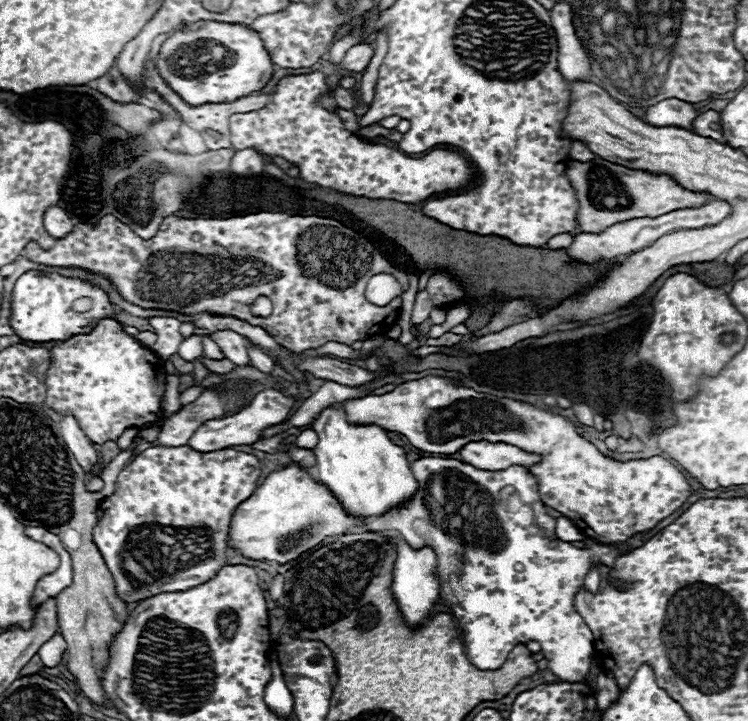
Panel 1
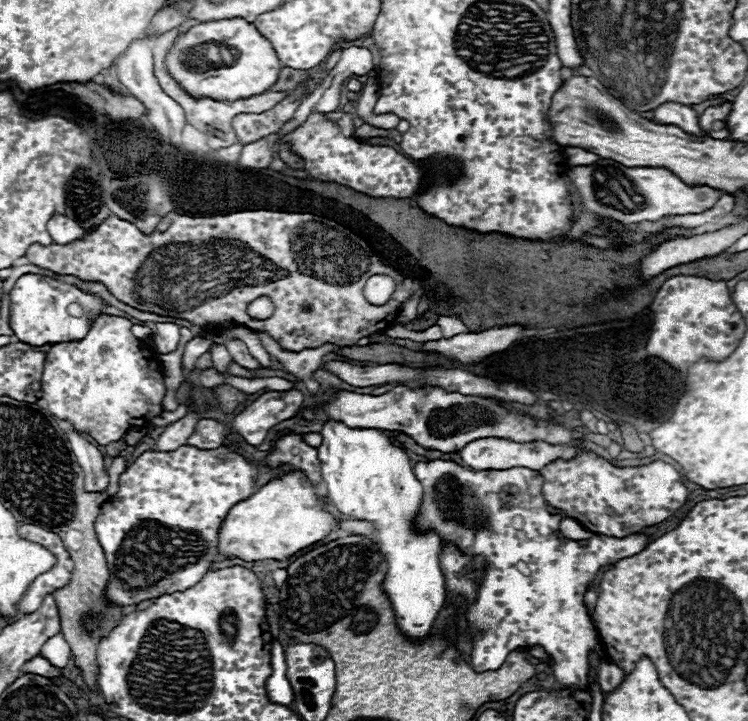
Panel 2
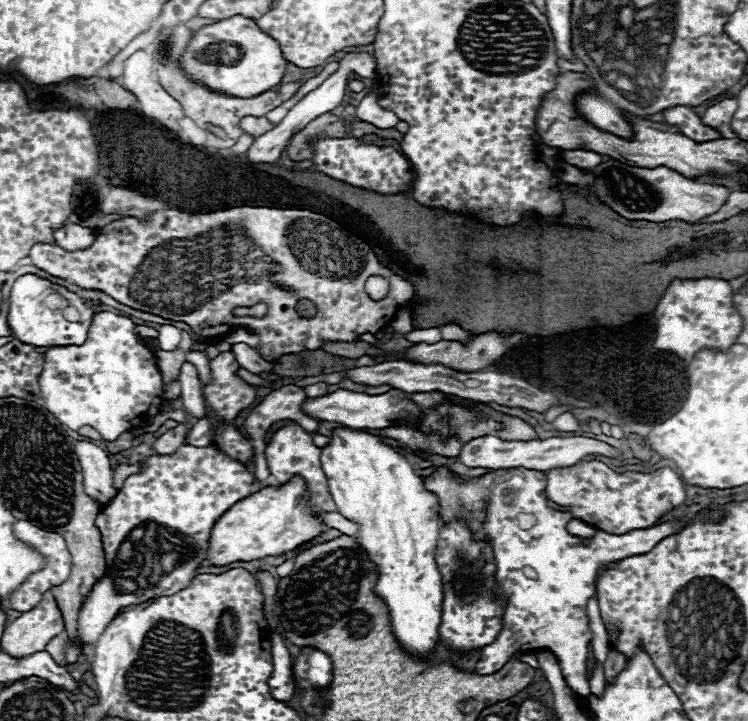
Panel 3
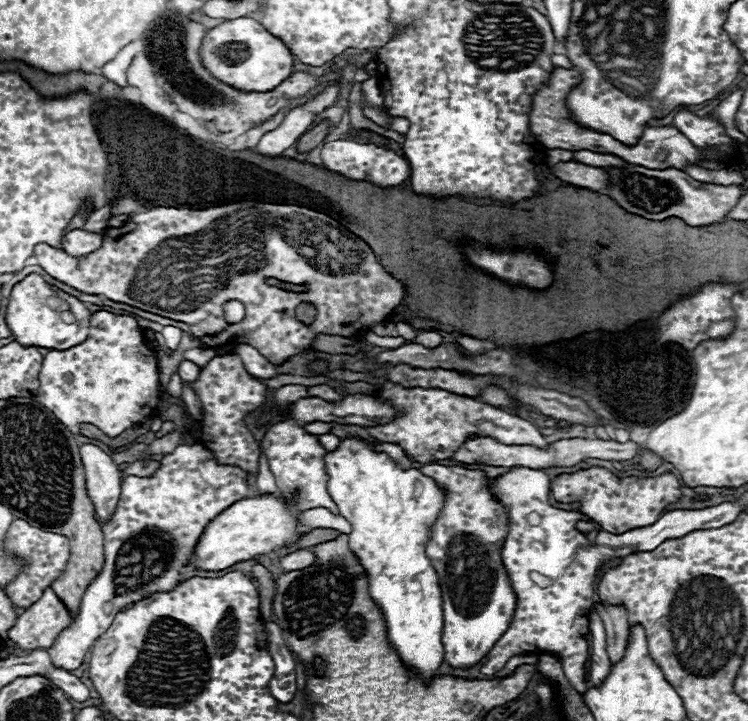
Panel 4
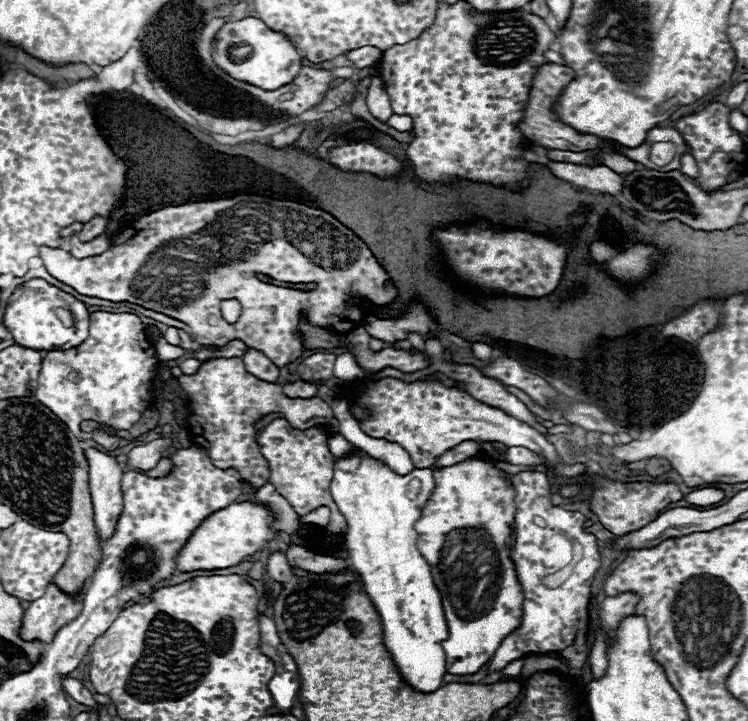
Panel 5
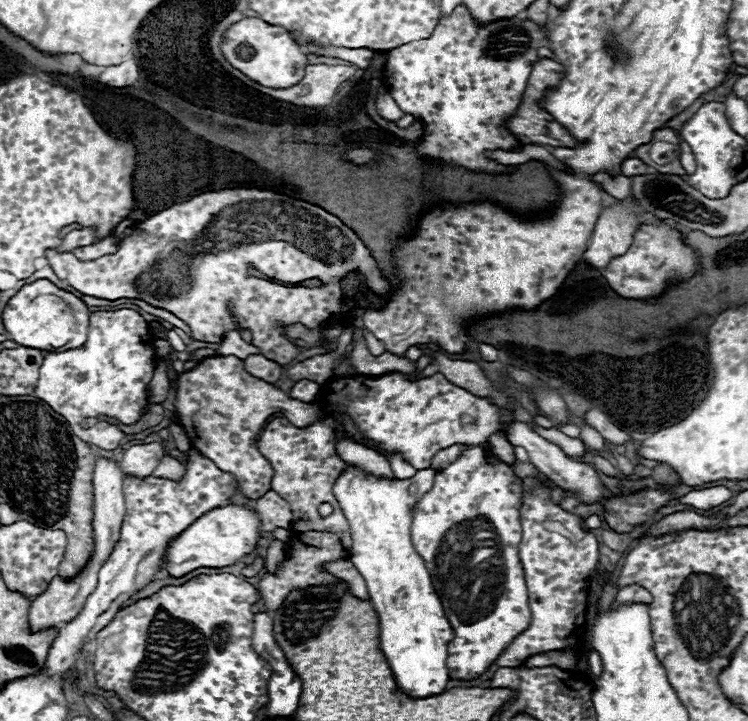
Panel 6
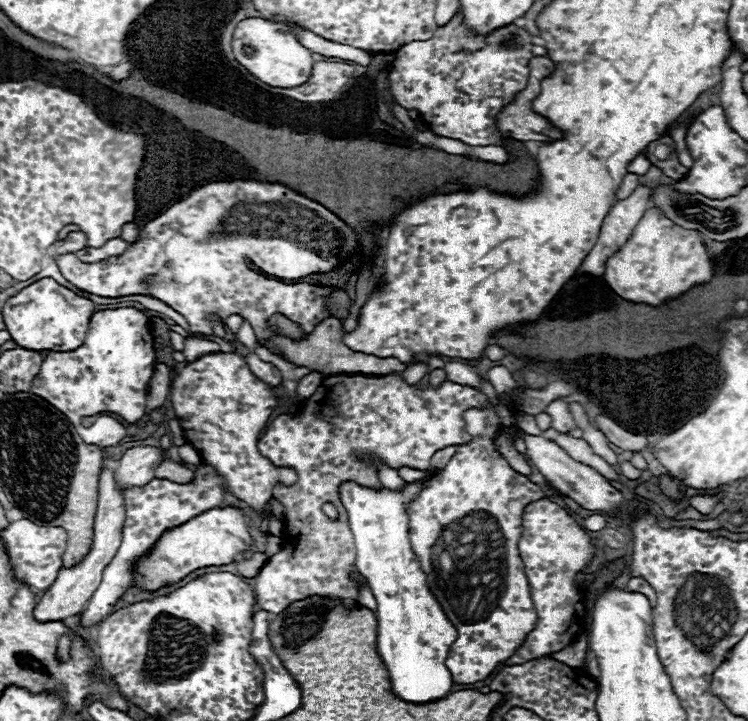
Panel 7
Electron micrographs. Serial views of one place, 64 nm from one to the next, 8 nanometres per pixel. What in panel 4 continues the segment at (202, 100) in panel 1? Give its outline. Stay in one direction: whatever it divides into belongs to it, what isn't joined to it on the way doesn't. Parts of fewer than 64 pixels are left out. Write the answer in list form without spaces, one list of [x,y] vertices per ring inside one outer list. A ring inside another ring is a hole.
[[[234,18],[234,20],[224,20],[220,26],[212,28],[206,36],[204,42],[200,46],[200,56],[202,56],[202,64],[210,70],[210,74],[236,88],[242,92],[268,92],[274,90],[278,84],[282,84],[282,80],[286,80],[290,76],[290,68],[292,68],[292,54],[290,50],[284,46],[282,40],[278,40],[276,36],[272,36],[260,22],[256,22],[254,18]],[[232,42],[242,42],[246,44],[246,60],[240,64],[228,64],[218,56],[218,48],[222,48],[224,44],[232,44]]]

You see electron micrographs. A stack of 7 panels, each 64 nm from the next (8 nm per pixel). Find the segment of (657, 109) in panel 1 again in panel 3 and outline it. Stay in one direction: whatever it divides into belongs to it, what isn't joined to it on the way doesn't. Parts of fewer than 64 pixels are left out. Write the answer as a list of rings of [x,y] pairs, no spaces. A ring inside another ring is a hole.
[[[670,106],[670,108],[662,110],[662,116],[664,116],[666,124],[678,126],[682,130],[682,134],[690,136],[696,142],[720,138],[720,134],[714,128],[702,124],[700,116],[690,106]]]

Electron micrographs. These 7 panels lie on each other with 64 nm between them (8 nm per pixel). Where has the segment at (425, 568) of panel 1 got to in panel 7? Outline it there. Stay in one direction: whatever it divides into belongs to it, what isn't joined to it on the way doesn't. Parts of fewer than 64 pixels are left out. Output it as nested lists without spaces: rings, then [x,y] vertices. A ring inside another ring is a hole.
[[[432,472],[418,482],[408,482],[400,492],[390,488],[364,488],[356,482],[344,482],[338,488],[354,534],[356,568],[376,598],[378,654],[388,668],[392,690],[414,704],[438,700],[450,692],[452,674],[444,666],[444,660],[456,640],[456,628],[430,592],[426,574],[408,538],[408,504],[416,500],[430,478]]]

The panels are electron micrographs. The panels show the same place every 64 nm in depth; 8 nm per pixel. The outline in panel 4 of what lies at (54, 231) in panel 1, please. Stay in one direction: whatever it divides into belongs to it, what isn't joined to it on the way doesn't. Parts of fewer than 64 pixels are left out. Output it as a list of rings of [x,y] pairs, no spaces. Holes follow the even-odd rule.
[[[70,230],[62,236],[62,248],[72,256],[82,256],[94,252],[102,244],[102,236],[86,230]]]

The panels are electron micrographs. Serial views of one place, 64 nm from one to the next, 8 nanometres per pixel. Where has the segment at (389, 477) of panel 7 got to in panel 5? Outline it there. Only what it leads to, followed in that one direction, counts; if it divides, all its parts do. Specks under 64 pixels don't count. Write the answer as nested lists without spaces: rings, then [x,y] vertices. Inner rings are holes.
[[[330,434],[328,436],[328,448],[330,448],[330,452],[334,456],[344,456],[346,452],[350,452],[352,444],[344,436],[340,436],[340,434]]]

